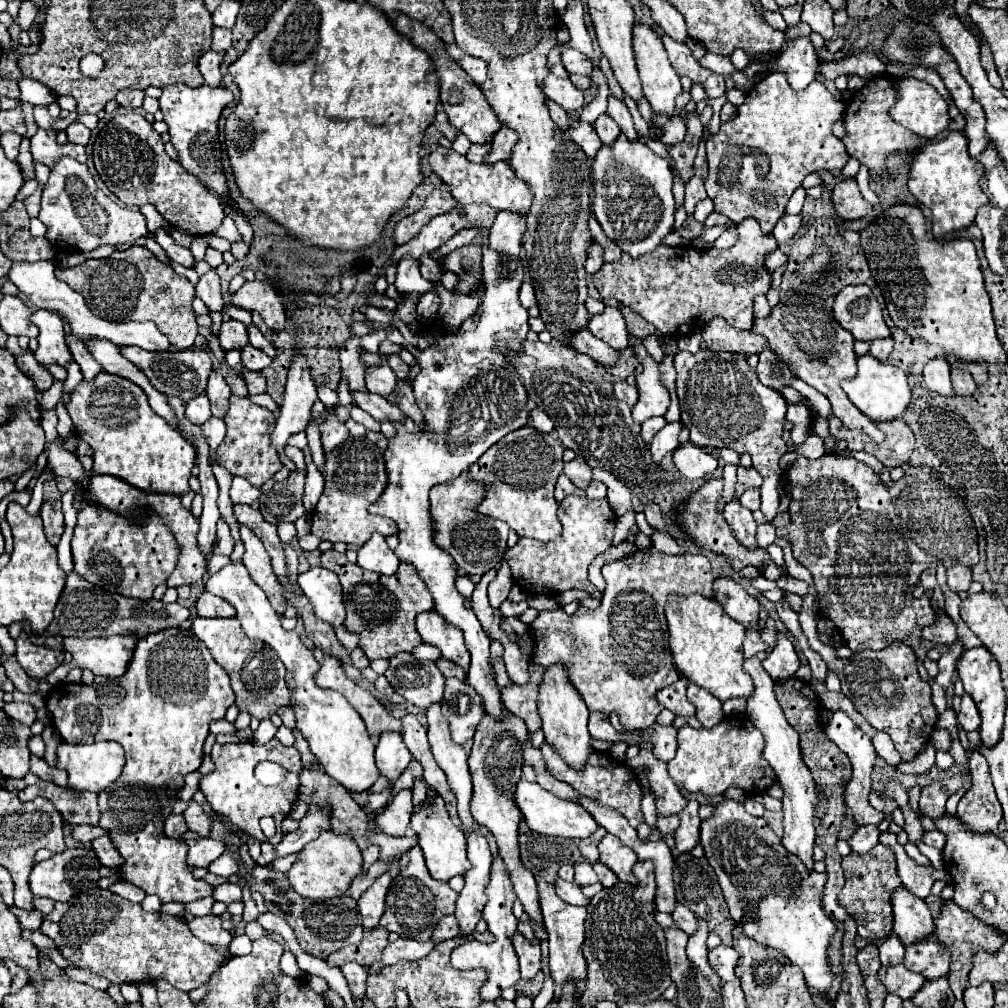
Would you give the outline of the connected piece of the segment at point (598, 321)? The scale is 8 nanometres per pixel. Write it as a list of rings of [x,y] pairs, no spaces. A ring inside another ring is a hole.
[[[605,306],[605,310],[593,316],[587,324],[587,330],[599,340],[607,342],[615,350],[623,350],[629,346],[629,332],[625,328],[625,320],[619,308]]]

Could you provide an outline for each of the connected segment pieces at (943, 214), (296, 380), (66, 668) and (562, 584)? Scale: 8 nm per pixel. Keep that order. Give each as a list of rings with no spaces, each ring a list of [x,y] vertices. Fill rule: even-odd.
[[[951,132],[947,138],[925,144],[913,158],[909,168],[909,190],[919,204],[931,210],[931,232],[937,240],[965,230],[973,224],[977,210],[987,204],[987,196],[979,186],[983,166],[969,156],[967,138],[961,132]]]
[[[295,354],[287,374],[285,400],[281,404],[277,426],[271,436],[275,448],[285,446],[289,436],[303,432],[307,428],[311,406],[315,400],[317,400],[317,392],[315,392],[315,382],[307,358],[303,354]]]
[[[117,634],[117,636],[107,636],[107,638],[65,638],[63,648],[67,652],[71,652],[72,660],[69,664],[58,666],[46,676],[46,679],[52,686],[57,686],[66,682],[66,675],[73,668],[83,668],[83,670],[87,668],[93,674],[109,676],[109,678],[123,676],[123,672],[127,670],[127,666],[131,662],[137,640],[139,640],[139,636],[127,636],[127,634]]]
[[[567,496],[559,504],[557,514],[563,524],[563,532],[557,540],[537,544],[537,540],[531,542],[531,538],[521,538],[513,548],[505,552],[505,562],[511,570],[515,584],[523,586],[527,594],[555,596],[565,590],[583,590],[591,598],[601,600],[601,592],[587,580],[587,568],[597,554],[605,552],[611,546],[617,518],[615,512],[611,510],[607,500]]]

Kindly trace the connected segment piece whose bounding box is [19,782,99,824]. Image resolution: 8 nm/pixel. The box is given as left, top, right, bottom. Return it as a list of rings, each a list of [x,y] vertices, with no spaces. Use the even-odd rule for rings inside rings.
[[[41,782],[35,786],[27,786],[19,792],[19,800],[23,802],[33,800],[37,796],[51,800],[55,808],[61,812],[63,820],[69,824],[97,824],[99,822],[97,794],[93,792],[73,792],[53,782]]]

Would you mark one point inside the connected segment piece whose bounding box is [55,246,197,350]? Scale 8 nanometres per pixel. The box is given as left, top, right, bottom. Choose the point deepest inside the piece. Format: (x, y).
(135, 285)

